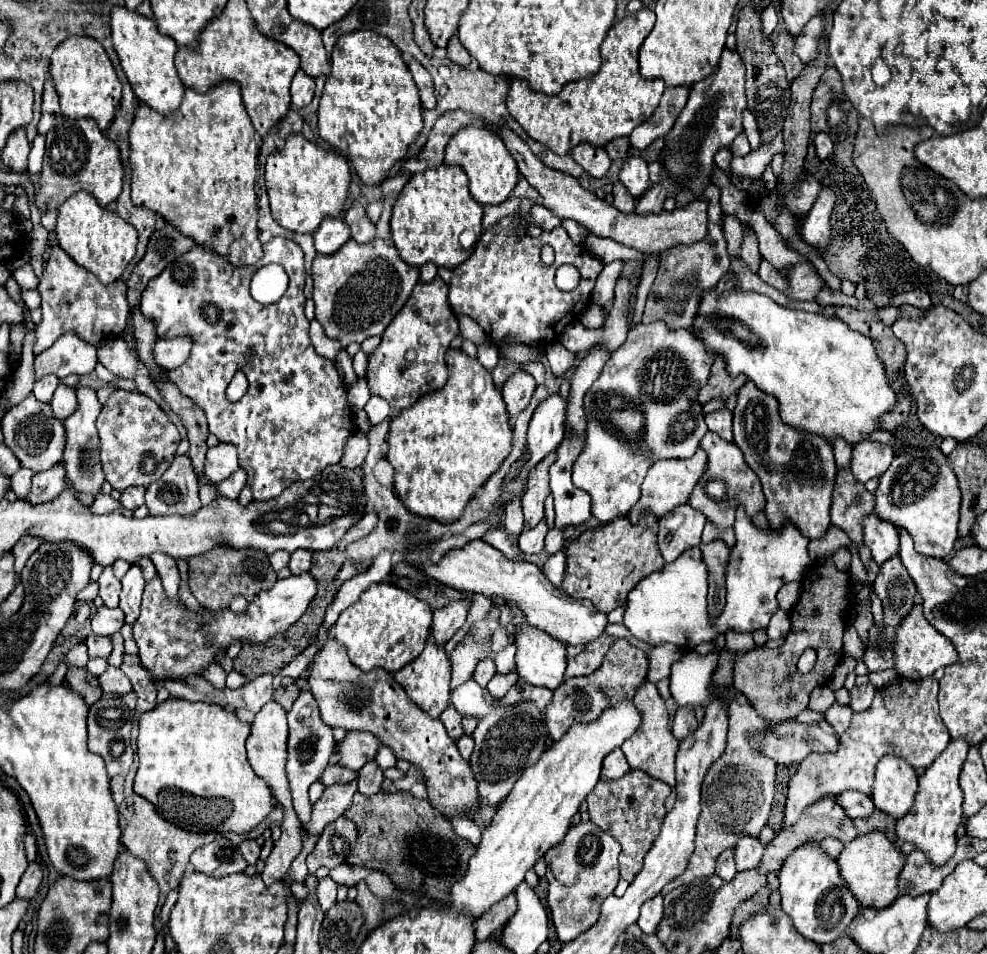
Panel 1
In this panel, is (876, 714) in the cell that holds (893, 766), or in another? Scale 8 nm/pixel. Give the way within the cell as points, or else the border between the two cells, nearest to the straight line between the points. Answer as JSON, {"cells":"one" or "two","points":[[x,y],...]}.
{"cells":"two","points":[[871,795],[874,788],[876,767],[878,761],[883,756],[894,754],[906,760],[907,764],[916,769]]}

